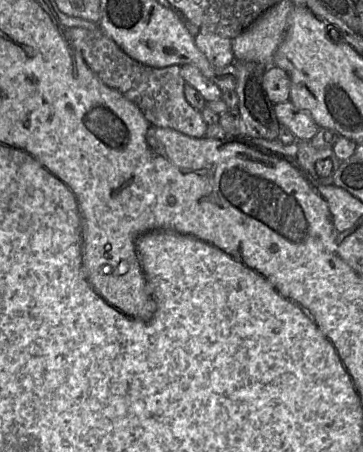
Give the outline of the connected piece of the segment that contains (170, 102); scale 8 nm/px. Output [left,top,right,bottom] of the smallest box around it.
[67,27,207,138]

